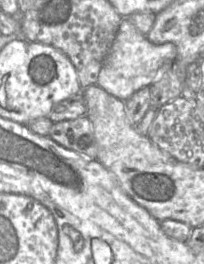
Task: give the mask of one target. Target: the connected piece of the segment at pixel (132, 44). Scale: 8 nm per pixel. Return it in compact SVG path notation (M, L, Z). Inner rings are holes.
M123 18L110 51L99 72L96 85L108 94L128 100L135 92L151 84L160 75L160 70L168 62L174 62L178 52L175 44L168 42L160 45L151 43L129 18Z

